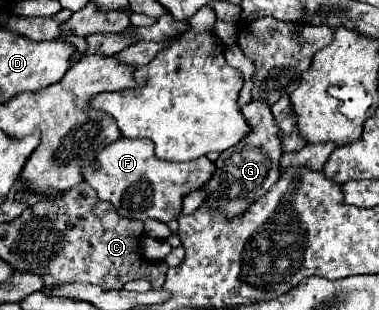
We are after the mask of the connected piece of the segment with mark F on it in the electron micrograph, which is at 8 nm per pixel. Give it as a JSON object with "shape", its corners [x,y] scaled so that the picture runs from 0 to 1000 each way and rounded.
{"shape":[[[311,448],[274,474],[248,532],[222,545],[222,577],[253,616],[259,642],[290,648],[301,674],[338,706],[417,706],[443,719],[480,681],[480,648],[496,623],[528,610],[565,558],[565,526],[544,506],[491,526],[427,519],[406,500],[406,461],[396,448]]]}

